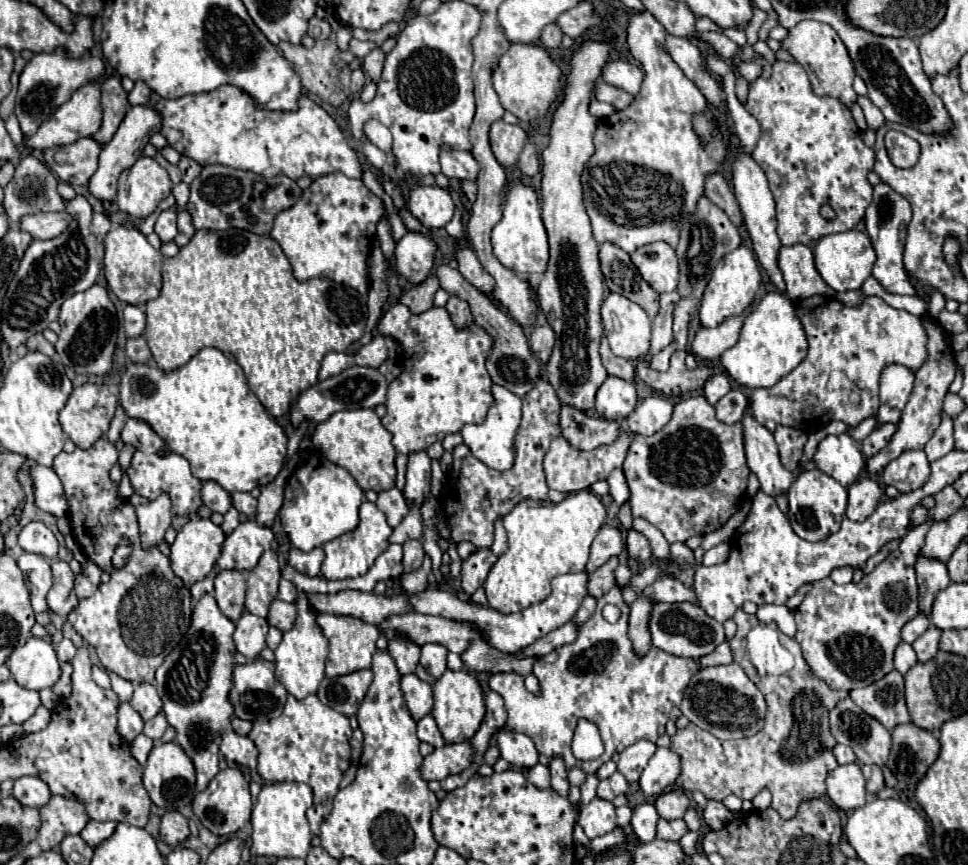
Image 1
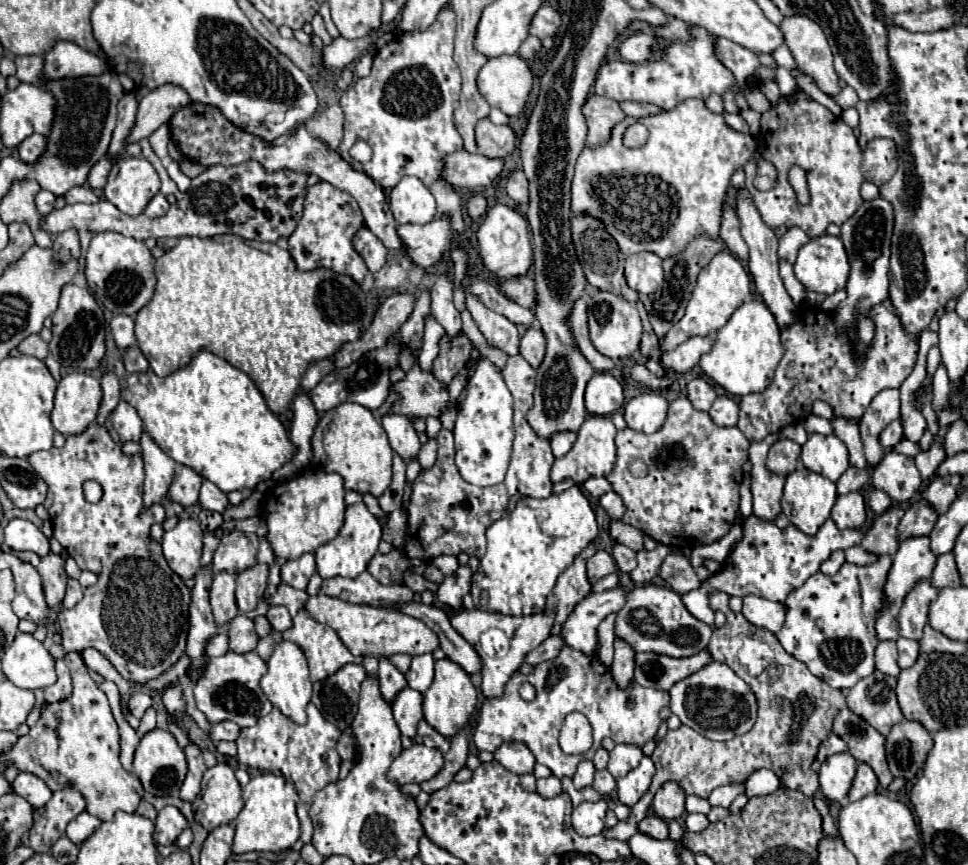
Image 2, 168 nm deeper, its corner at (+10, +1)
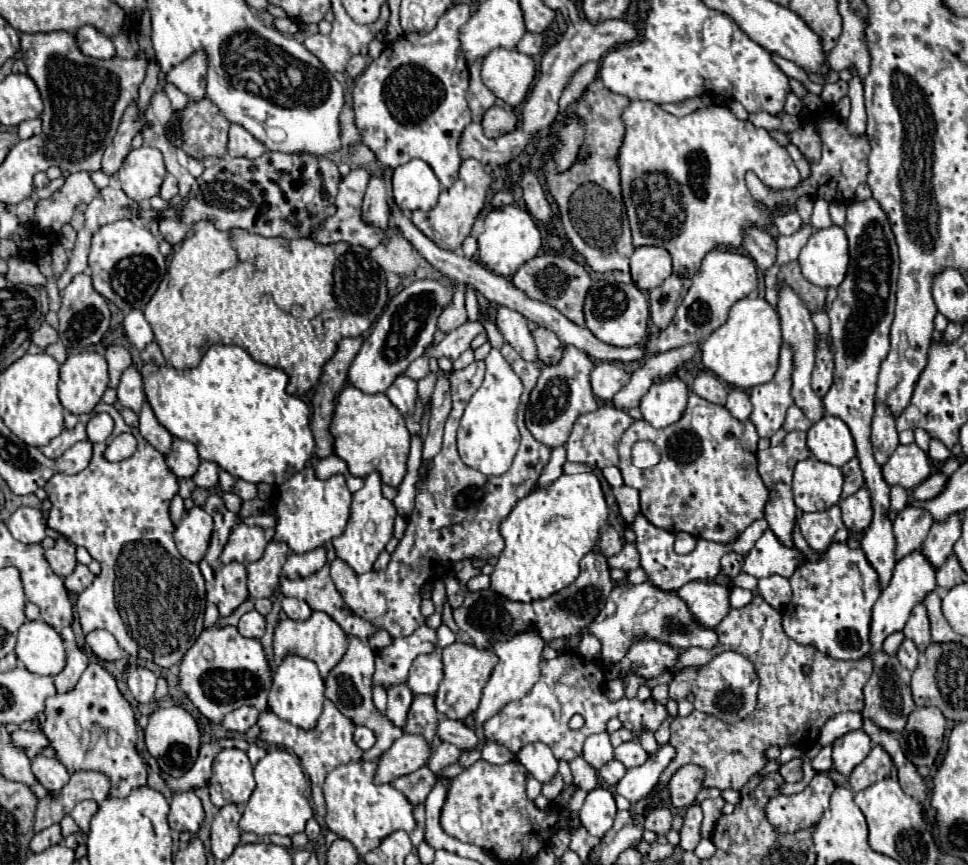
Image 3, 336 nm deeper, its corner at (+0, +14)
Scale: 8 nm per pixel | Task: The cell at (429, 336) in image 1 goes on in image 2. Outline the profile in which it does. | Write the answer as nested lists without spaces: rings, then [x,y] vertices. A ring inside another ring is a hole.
[[[419,362],[407,372],[407,376],[393,384],[393,390],[401,394],[401,400],[393,404],[391,412],[405,414],[409,418],[415,416],[435,416],[439,418],[443,410],[449,406],[447,390],[433,378],[431,372],[423,372]]]

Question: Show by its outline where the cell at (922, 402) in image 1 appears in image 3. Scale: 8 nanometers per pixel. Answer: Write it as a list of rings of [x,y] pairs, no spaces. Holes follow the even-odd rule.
[[[853,457],[849,463],[845,463],[845,465],[841,467],[841,471],[843,471],[843,475],[845,475],[843,495],[841,495],[841,497],[849,497],[849,495],[853,495],[857,489],[861,489],[863,483],[865,483],[863,471],[861,471],[861,467],[859,467],[859,459]]]

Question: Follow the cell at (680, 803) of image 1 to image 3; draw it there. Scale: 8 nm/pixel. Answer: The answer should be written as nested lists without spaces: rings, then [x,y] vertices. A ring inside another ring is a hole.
[[[683,765],[669,781],[669,795],[671,795],[671,803],[677,809],[687,809],[695,803],[697,793],[701,791],[701,781],[703,781],[703,773],[701,767],[697,765]]]

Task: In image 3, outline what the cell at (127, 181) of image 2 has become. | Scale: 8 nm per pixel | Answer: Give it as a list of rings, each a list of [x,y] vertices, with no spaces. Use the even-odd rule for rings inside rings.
[[[149,145],[133,149],[125,157],[117,173],[125,195],[135,203],[143,203],[155,197],[159,193],[159,187],[165,175],[167,175],[167,169],[165,169],[161,151]]]

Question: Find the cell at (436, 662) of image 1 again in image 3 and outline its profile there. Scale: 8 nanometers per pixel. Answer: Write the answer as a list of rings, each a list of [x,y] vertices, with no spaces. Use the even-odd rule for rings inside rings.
[[[437,651],[429,655],[419,655],[413,661],[407,679],[413,695],[435,695],[441,681],[443,681],[443,661]]]

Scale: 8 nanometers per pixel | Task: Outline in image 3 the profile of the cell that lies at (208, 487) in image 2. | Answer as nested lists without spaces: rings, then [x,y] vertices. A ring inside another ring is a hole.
[[[203,461],[199,465],[199,471],[193,475],[193,481],[197,487],[203,487],[203,489],[215,487],[219,483],[219,467],[215,463]]]

